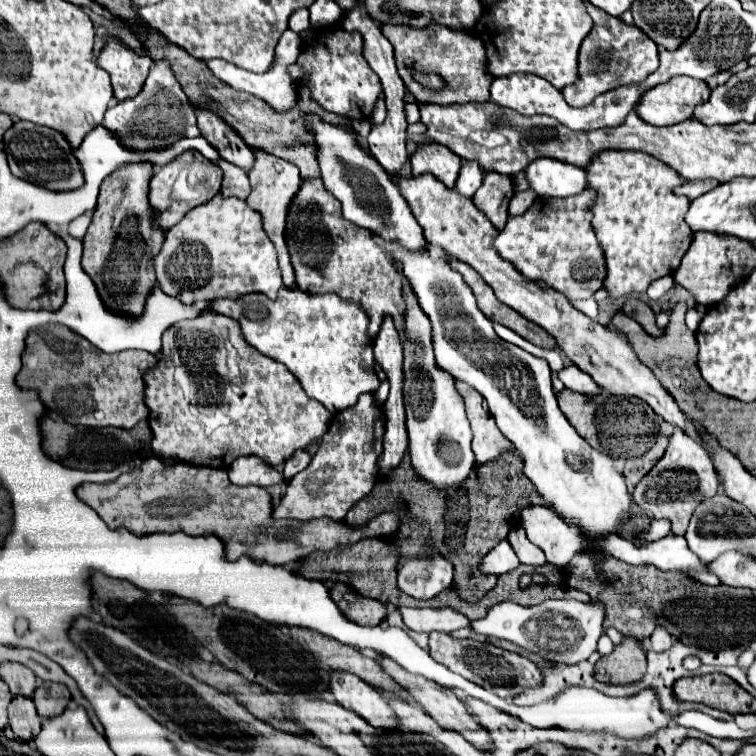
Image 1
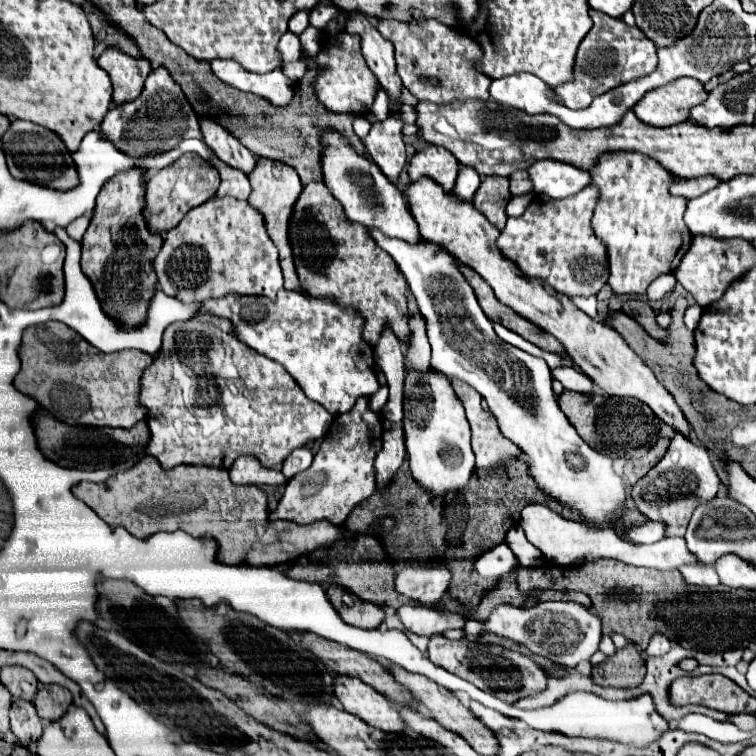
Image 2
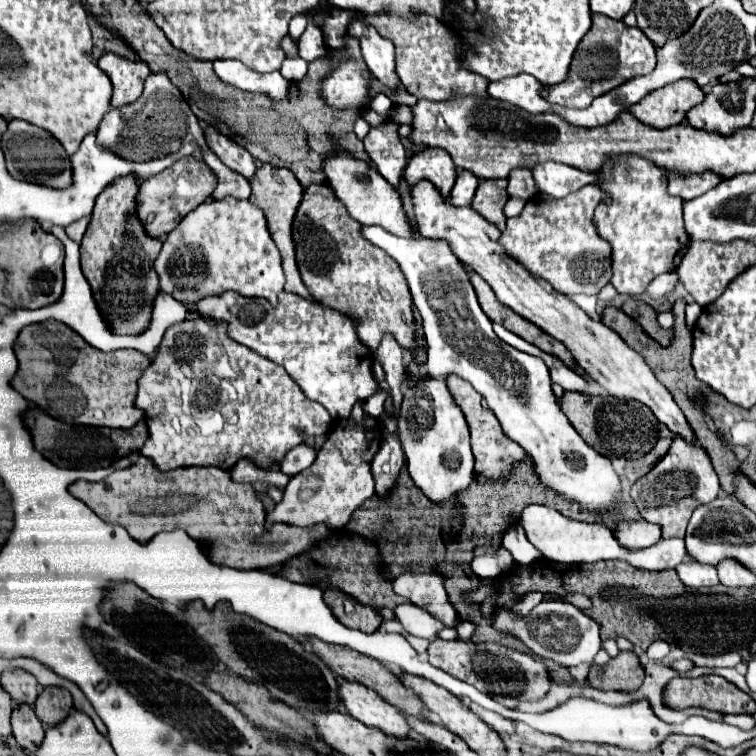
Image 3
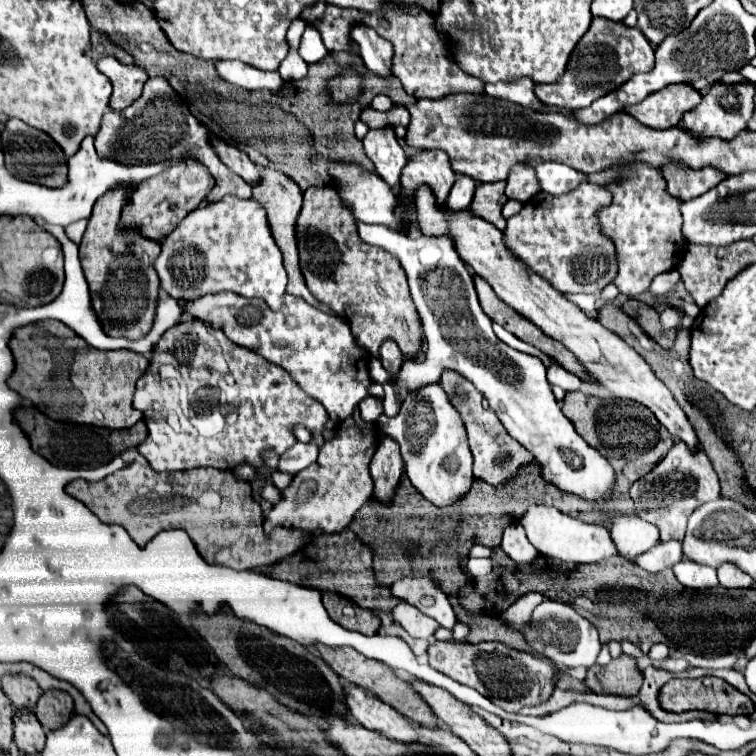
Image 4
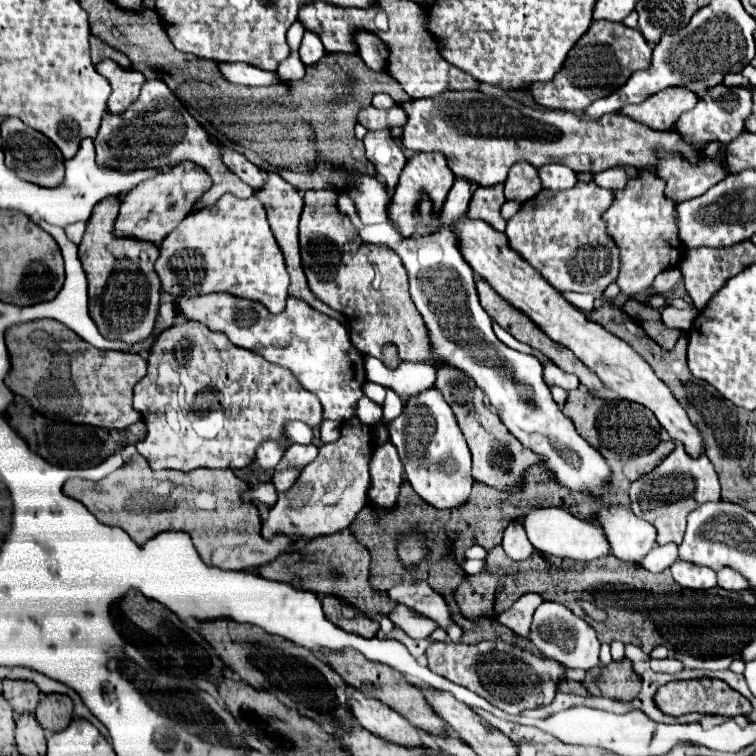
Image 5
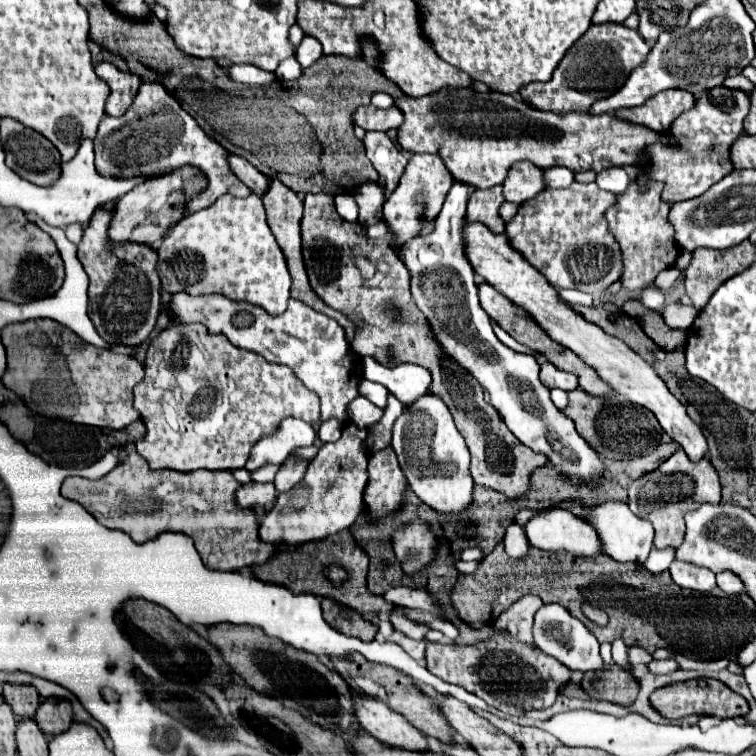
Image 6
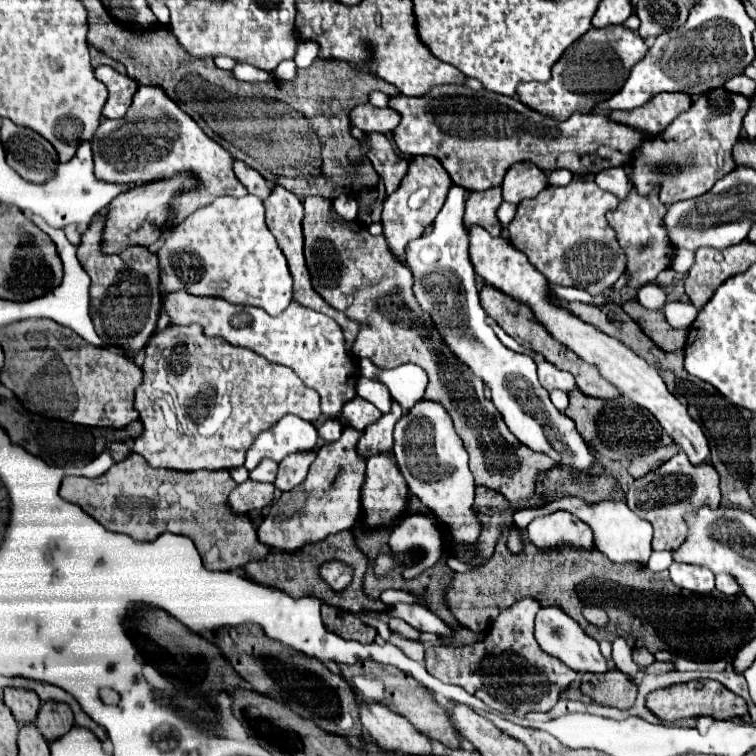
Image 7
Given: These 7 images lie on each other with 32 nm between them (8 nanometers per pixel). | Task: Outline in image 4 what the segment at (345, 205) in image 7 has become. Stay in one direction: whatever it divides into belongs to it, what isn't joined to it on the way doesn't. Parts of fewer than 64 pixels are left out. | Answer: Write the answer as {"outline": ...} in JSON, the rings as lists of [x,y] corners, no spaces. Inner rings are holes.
{"outline":[[[458,176],[456,184],[452,186],[450,196],[446,200],[448,208],[452,208],[452,210],[468,208],[472,202],[472,196],[474,196],[474,188],[476,188],[476,182],[470,176]],[[355,218],[354,221],[362,240],[384,248],[400,260],[410,284],[414,306],[422,318],[428,356],[424,361],[404,361],[400,374],[396,376],[400,390],[418,390],[436,382],[448,368],[452,368],[452,372],[460,372],[460,376],[470,380],[484,394],[506,432],[532,452],[544,480],[554,484],[558,490],[592,504],[610,500],[616,488],[616,472],[610,462],[588,446],[574,430],[572,422],[562,414],[552,388],[548,386],[546,366],[542,360],[518,352],[496,338],[492,332],[492,320],[478,304],[472,274],[458,258],[452,242],[444,236],[402,236],[384,225],[367,225]],[[370,358],[368,372],[370,372],[372,380],[374,380],[374,382],[378,382],[378,384],[384,384],[384,382],[388,382],[388,380],[390,380],[390,374],[384,370],[384,366],[380,364],[380,360],[378,360],[378,358]]]}

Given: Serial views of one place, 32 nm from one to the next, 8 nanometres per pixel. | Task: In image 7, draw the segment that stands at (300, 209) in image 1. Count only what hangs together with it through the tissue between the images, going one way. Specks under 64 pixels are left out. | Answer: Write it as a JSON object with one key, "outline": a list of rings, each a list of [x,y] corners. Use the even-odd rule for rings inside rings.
{"outline":[[[308,196],[304,200],[302,226],[304,256],[312,286],[332,308],[360,324],[352,352],[358,358],[370,358],[380,368],[396,368],[404,362],[422,366],[430,378],[424,398],[442,402],[452,416],[456,432],[470,454],[470,472],[476,484],[504,494],[510,502],[520,502],[532,496],[536,474],[552,468],[554,462],[516,440],[506,428],[500,412],[486,400],[480,378],[448,352],[430,316],[420,310],[412,294],[412,272],[392,258],[386,240],[374,238],[374,250],[368,250],[370,236],[354,224],[342,218],[338,220],[332,200],[324,196]]]}

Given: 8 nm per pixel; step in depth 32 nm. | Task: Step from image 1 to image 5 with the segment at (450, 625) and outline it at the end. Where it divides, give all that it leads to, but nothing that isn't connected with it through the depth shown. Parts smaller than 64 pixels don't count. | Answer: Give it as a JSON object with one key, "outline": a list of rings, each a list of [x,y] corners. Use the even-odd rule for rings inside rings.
{"outline":[[[398,604],[390,612],[390,620],[394,626],[402,628],[410,638],[430,638],[430,634],[436,630],[436,622],[426,618],[424,614],[416,612],[414,608],[408,608],[406,604]]]}

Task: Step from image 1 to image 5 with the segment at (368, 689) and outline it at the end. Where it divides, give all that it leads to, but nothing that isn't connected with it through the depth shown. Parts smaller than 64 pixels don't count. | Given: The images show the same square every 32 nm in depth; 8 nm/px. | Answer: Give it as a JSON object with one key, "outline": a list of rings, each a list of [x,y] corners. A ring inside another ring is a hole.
{"outline":[[[350,688],[350,710],[358,724],[372,734],[382,736],[384,740],[402,744],[402,746],[420,746],[418,728],[414,728],[404,716],[400,716],[396,710],[388,708],[386,704],[380,704],[380,700],[366,698],[362,690]]]}

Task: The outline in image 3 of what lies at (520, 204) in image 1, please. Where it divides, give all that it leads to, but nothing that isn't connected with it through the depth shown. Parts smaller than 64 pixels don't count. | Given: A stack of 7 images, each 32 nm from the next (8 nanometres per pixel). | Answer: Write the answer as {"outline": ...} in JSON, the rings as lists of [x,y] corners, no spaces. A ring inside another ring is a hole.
{"outline":[[[510,198],[508,204],[504,206],[504,214],[506,214],[508,218],[510,218],[510,216],[518,216],[518,214],[524,210],[526,202],[528,202],[528,200],[522,200],[522,198]]]}

